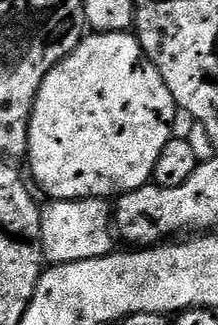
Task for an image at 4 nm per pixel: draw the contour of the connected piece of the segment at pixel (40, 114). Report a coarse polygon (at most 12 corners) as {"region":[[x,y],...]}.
{"region":[[90,34],[30,112],[56,200],[151,183],[174,96],[137,35]]}

